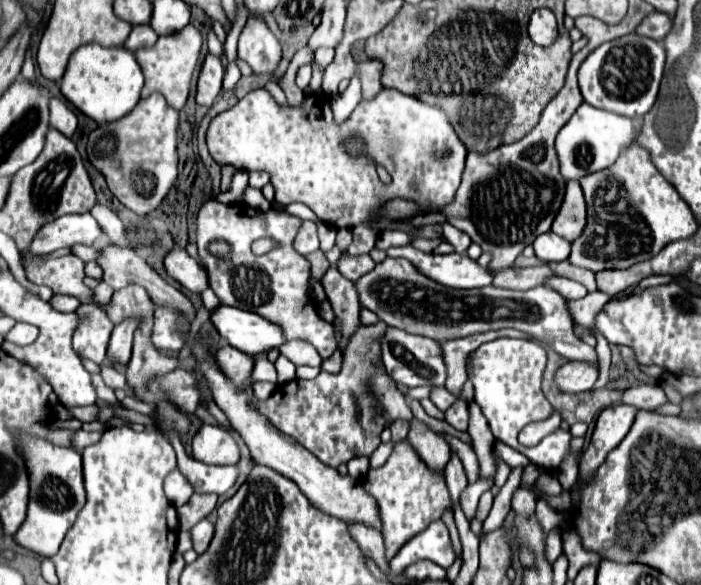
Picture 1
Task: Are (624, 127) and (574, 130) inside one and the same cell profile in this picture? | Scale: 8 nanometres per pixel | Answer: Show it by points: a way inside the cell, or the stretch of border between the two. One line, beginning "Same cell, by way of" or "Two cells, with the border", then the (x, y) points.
Same cell, by way of (599, 133)

